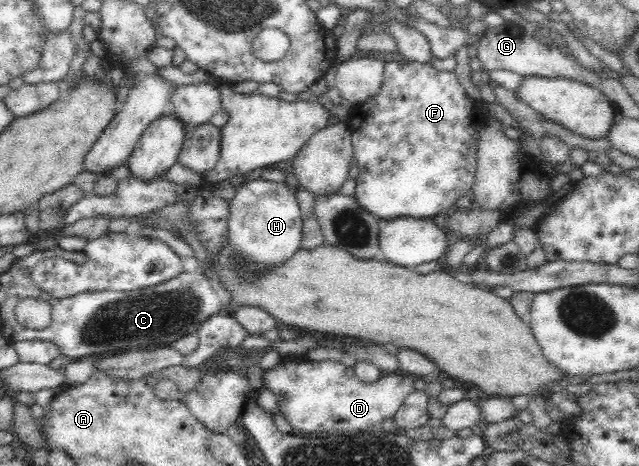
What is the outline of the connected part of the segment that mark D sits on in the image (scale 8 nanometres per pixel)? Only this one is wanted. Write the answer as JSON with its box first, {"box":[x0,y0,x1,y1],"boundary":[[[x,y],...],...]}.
{"box":[263,355,414,436],"boundary":[[[280,355],[279,362],[273,368],[264,369],[263,382],[277,395],[278,412],[290,424],[290,432],[303,436],[337,432],[355,434],[363,430],[379,429],[383,420],[393,418],[399,412],[403,400],[414,390],[412,380],[403,374],[381,374],[375,382],[367,383],[356,377],[353,367],[337,361],[313,361],[299,355]]]}

